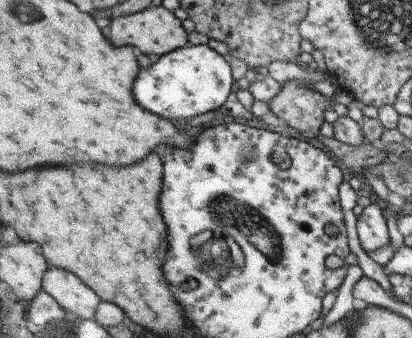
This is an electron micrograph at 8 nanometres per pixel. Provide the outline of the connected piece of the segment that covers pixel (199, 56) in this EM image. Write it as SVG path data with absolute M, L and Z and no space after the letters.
M192 44L157 58L151 67L143 69L137 80L138 84L134 84L134 92L138 96L138 102L146 110L171 121L190 120L217 111L230 100L237 84L228 58L226 60L226 57L216 52L212 46Z

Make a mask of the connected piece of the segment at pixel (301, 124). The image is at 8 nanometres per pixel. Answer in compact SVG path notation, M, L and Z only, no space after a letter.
M301 80L282 85L281 92L270 100L270 104L278 118L310 136L319 136L319 128L325 122L324 110L334 106L329 97L305 87Z

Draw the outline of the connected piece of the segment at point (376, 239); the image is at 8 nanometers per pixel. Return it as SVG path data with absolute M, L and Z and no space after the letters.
M370 203L357 216L357 234L366 253L372 252L390 242L385 213L378 205Z

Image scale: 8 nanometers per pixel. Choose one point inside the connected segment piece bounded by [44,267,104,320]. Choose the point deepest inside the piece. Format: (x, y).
(72, 292)

